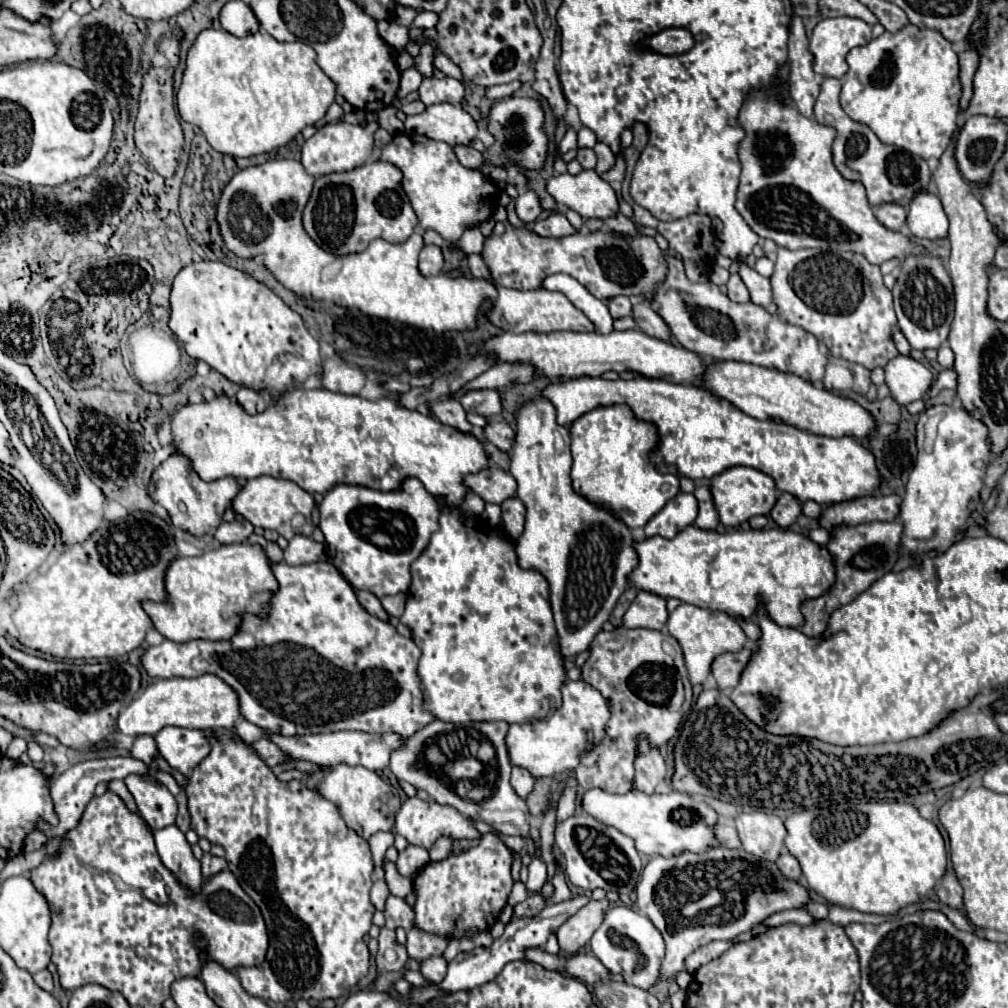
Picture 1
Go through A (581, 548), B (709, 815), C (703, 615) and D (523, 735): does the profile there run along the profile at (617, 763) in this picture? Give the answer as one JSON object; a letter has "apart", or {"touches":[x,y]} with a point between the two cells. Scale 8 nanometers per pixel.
{"A":{"touches":[591,641]},"B":{"touches":[608,791]},"C":{"touches":[682,657]},"D":{"touches":[604,726]}}

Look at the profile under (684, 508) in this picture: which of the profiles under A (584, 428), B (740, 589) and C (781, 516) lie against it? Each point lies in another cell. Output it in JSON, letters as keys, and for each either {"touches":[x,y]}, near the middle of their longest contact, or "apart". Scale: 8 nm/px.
{"A":{"touches":[660,509]},"B":{"touches":[669,537]},"C":"apart"}

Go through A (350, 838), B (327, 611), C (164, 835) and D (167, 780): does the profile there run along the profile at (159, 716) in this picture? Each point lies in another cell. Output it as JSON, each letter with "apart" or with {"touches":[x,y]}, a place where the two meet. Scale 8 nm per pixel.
{"A":{"touches":[222,728]},"B":{"touches":[220,679]},"C":"apart","D":"apart"}

